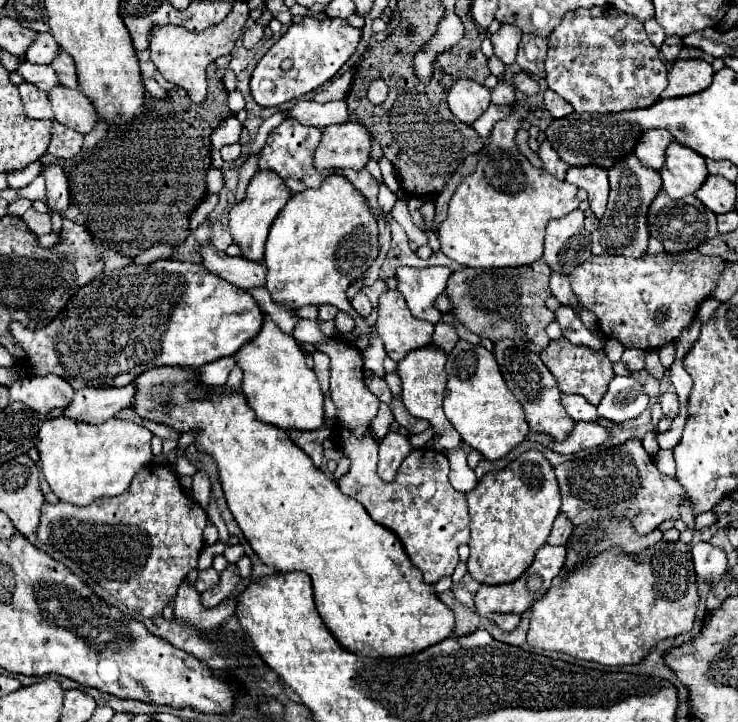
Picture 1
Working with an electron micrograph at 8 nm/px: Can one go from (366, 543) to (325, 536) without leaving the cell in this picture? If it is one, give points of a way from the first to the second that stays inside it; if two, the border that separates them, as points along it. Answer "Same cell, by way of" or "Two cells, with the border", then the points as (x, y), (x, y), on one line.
Same cell, by way of (346, 543)

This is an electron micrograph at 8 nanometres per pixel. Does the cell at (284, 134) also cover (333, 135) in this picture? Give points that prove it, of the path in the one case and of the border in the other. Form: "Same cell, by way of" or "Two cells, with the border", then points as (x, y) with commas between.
Two cells, with the border (322, 130), (322, 139), (313, 157), (316, 170), (340, 169), (343, 171)

